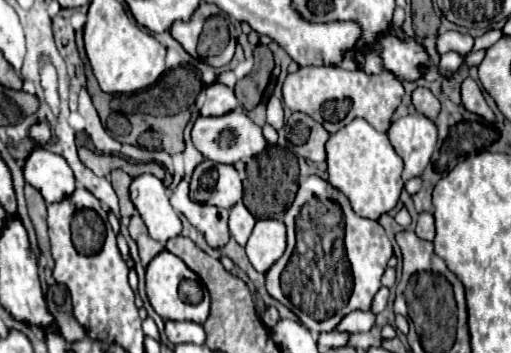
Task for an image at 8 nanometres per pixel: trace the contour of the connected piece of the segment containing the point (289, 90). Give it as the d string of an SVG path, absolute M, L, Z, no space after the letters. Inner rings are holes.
M300 67L296 73L288 73L282 85L286 107L310 115L314 121L324 125L328 133L336 133L354 117L366 119L378 131L388 131L392 113L400 105L402 95L404 87L392 73L382 71L378 75L366 75L360 69L346 71L342 67Z

